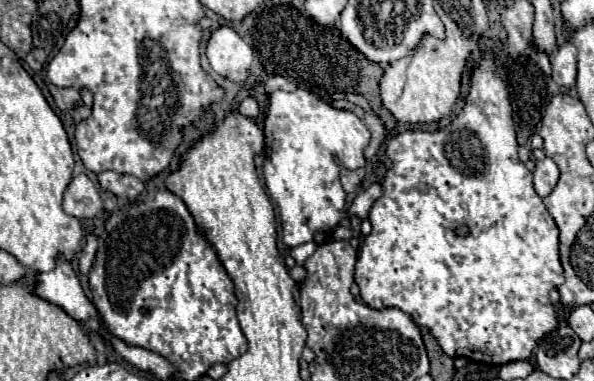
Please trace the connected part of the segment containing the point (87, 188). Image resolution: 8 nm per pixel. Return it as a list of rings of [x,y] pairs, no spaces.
[[[85,174],[69,182],[63,194],[63,210],[75,218],[105,218],[97,188]]]

